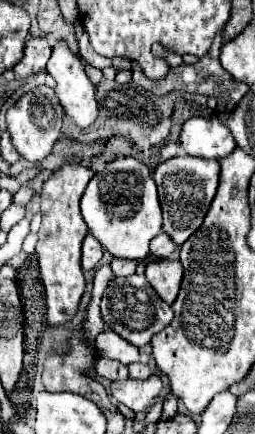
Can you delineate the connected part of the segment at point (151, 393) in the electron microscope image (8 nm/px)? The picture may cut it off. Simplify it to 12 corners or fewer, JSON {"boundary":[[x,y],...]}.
{"boundary":[[151,375],[111,383],[111,395],[141,413],[155,401],[161,379]]}

